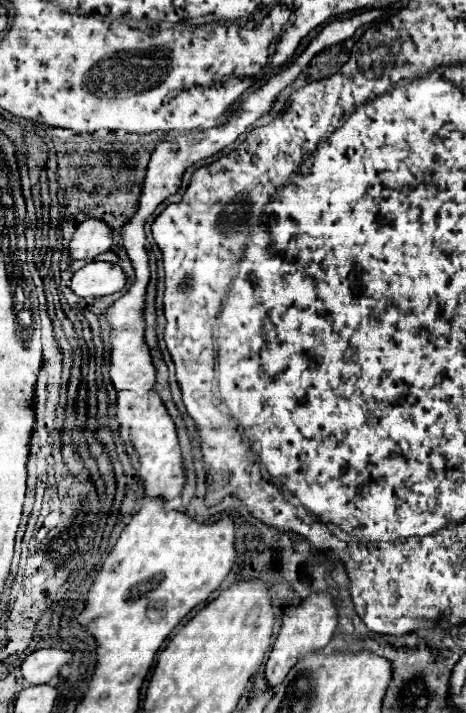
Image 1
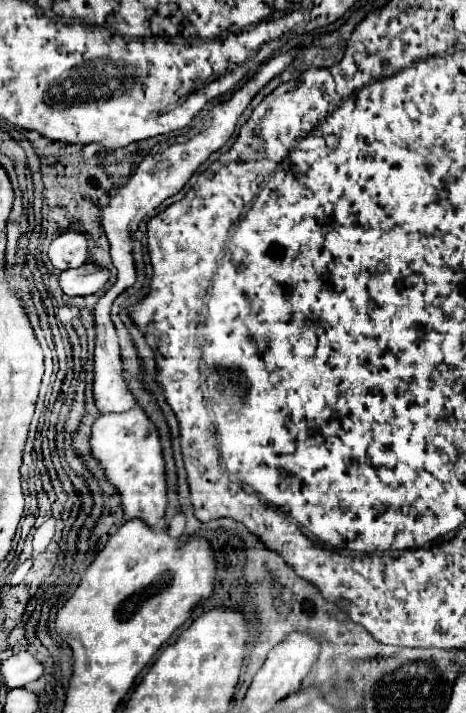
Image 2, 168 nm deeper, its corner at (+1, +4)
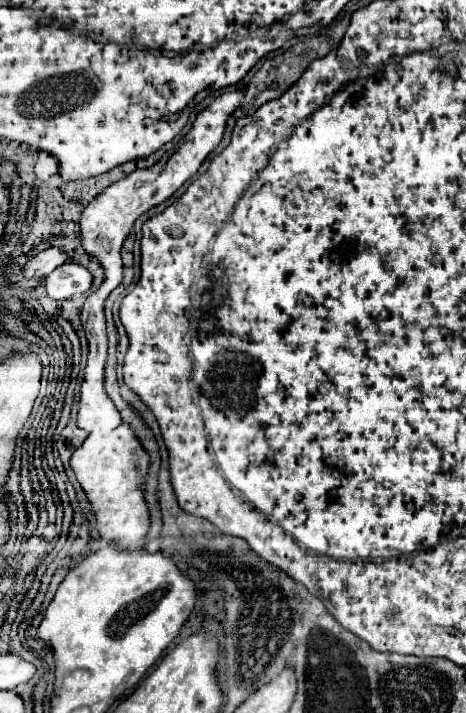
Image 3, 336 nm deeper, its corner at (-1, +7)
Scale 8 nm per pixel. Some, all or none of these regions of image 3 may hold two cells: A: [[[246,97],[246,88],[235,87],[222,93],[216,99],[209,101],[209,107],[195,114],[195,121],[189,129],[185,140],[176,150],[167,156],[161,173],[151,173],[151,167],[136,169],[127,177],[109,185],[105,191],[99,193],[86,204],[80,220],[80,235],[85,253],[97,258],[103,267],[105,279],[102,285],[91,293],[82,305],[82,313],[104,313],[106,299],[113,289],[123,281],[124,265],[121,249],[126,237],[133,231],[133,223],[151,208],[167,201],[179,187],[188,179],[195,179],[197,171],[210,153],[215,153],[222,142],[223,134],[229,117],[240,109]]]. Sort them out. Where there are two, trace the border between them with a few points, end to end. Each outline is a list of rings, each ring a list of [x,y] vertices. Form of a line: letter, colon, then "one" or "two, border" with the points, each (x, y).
A: one

